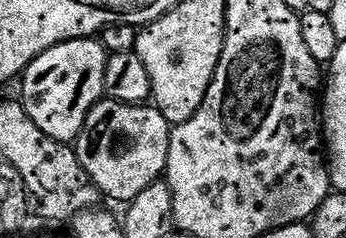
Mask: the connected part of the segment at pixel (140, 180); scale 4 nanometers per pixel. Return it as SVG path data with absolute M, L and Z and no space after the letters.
M100 98L88 109L80 133L72 141L86 178L103 196L128 201L166 170L171 124L153 105Z

